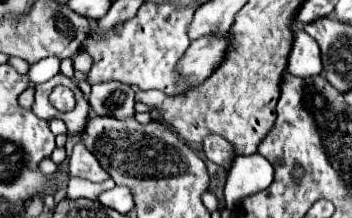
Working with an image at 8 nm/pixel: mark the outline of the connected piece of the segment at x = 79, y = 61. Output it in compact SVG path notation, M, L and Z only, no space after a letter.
M79 52L75 58L73 58L73 66L75 70L81 70L81 72L89 72L91 66L93 66L93 60L87 52Z

